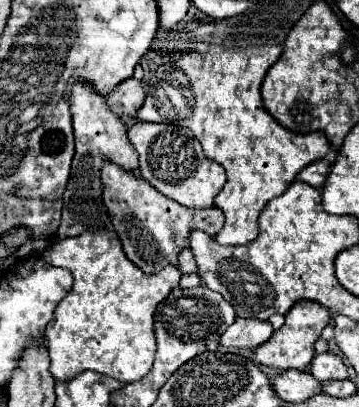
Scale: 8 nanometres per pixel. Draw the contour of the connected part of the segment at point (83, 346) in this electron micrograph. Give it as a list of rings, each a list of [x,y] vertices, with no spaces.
[[[85,231],[77,237],[61,239],[43,257],[55,267],[69,269],[75,279],[45,329],[53,377],[67,381],[85,369],[109,375],[121,383],[145,377],[155,359],[153,313],[179,285],[179,267],[167,265],[155,275],[145,275],[127,259],[115,231]]]

